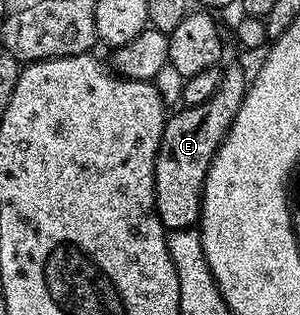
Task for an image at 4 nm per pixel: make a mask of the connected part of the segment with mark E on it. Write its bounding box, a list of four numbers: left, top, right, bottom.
[155,67,248,230]

